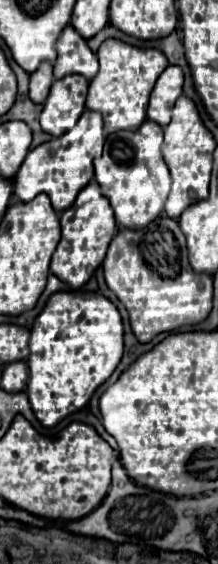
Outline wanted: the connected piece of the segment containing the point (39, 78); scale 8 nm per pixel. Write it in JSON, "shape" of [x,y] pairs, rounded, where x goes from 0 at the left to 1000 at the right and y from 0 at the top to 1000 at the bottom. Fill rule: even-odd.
{"shape":[[[193,110],[174,117],[174,124],[138,131],[138,177],[165,181],[165,184],[202,184],[202,177],[220,174],[239,145],[248,145],[239,113],[229,110]]]}

